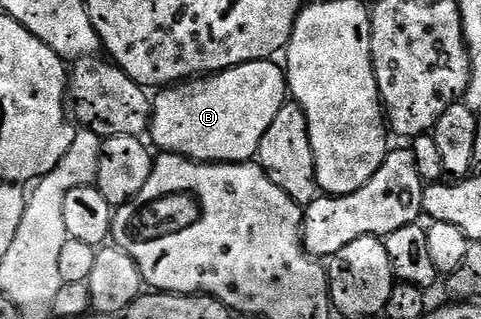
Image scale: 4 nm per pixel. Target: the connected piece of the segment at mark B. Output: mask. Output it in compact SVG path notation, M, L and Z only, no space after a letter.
M263 60L260 62L249 62L233 66L230 70L221 70L218 74L207 74L193 80L187 80L172 86L159 89L152 98L152 109L150 111L150 128L148 138L159 151L168 154L178 154L182 158L191 158L193 162L248 162L257 155L260 148L260 140L264 140L264 132L268 132L272 120L276 120L276 112L285 106L288 101L288 87L286 85L286 72L277 61Z

